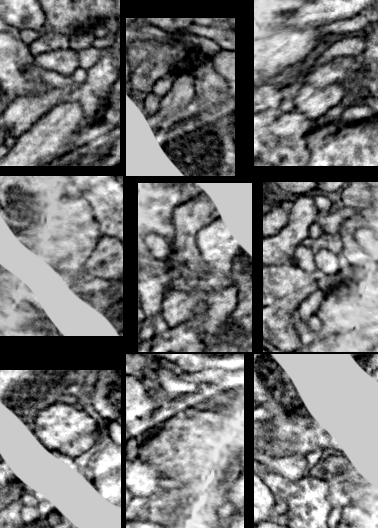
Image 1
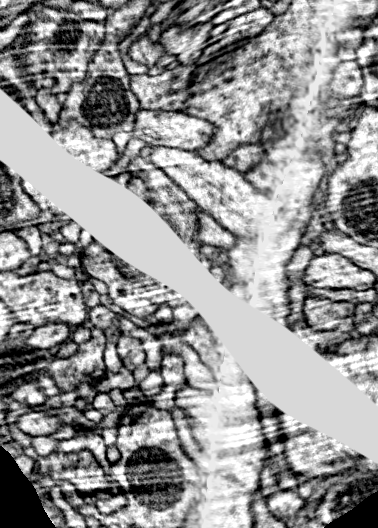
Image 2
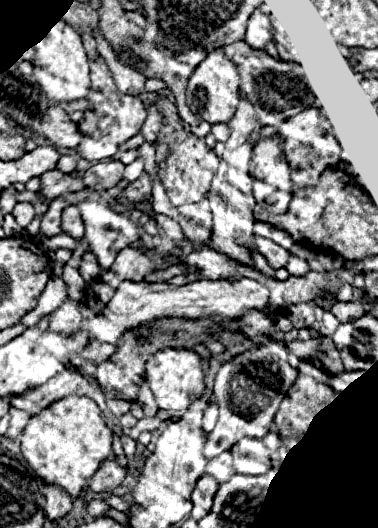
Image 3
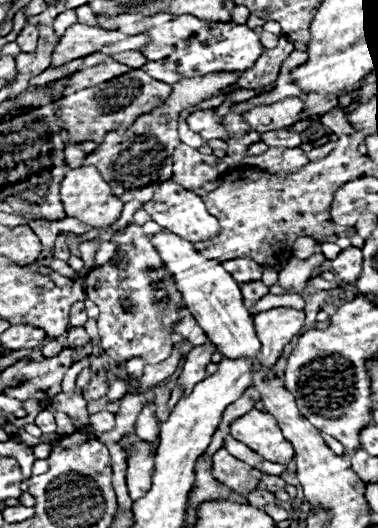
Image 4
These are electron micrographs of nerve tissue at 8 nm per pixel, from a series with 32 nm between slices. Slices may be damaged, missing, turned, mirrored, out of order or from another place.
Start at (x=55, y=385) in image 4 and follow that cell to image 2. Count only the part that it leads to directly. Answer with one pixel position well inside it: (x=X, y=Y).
(x=88, y=363)

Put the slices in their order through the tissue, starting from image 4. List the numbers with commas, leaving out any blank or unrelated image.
4, 2, 3, 1

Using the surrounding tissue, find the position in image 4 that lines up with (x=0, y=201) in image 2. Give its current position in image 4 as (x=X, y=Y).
(x=33, y=193)

